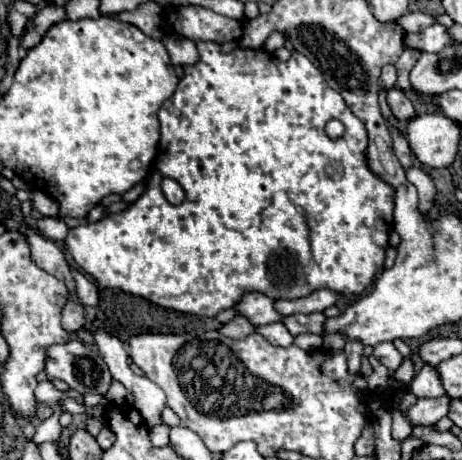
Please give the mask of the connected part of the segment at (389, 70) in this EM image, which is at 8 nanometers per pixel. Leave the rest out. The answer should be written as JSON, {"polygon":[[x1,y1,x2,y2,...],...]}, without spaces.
{"polygon":[[387,64,387,66,383,68,383,72,381,72,381,82,383,82,385,88,393,88,393,86,395,86,395,82,397,82,397,70,395,70,393,64]]}

